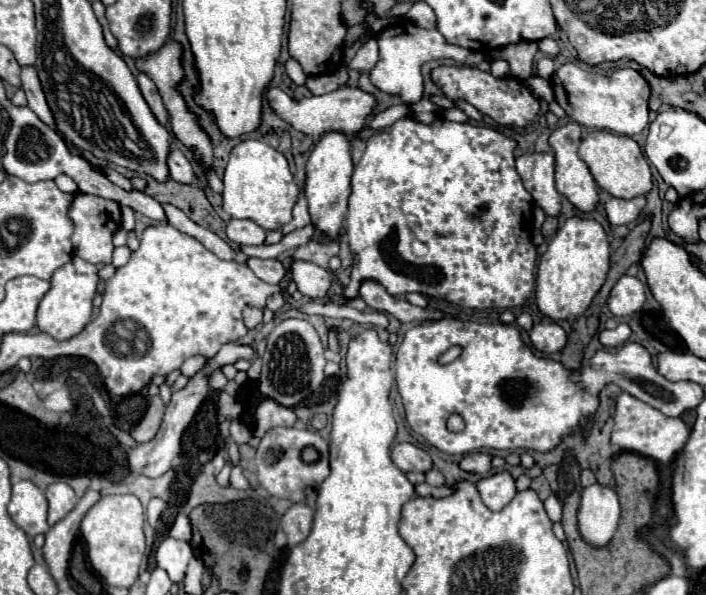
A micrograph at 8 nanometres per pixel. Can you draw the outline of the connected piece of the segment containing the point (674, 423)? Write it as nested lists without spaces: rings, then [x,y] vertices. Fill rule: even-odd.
[[[621,392],[621,396],[617,398],[615,424],[611,434],[611,444],[617,448],[617,452],[635,452],[635,454],[667,464],[683,450],[687,438],[689,438],[689,428],[685,426],[681,418],[665,416],[663,412],[655,410],[653,406],[641,402],[639,398],[627,392]]]

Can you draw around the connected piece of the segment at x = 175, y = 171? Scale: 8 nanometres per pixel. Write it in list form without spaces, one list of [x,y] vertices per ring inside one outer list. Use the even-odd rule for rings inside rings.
[[[171,148],[169,156],[167,156],[167,166],[169,166],[169,176],[175,182],[181,182],[181,184],[195,182],[195,170],[193,170],[191,162],[187,160],[187,156],[179,148]]]

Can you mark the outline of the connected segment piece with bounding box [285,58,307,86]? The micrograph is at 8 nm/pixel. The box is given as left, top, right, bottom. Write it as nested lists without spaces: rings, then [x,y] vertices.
[[[289,60],[287,62],[287,74],[289,74],[289,78],[297,84],[297,86],[305,86],[305,80],[307,80],[307,76],[305,76],[305,72],[301,70],[301,66],[299,66],[299,62],[297,60]]]

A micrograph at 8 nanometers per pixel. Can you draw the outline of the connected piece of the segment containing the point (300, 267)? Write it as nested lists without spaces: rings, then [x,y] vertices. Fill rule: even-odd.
[[[293,260],[291,280],[297,284],[297,290],[311,300],[325,298],[331,286],[331,274],[321,266],[305,260]]]

